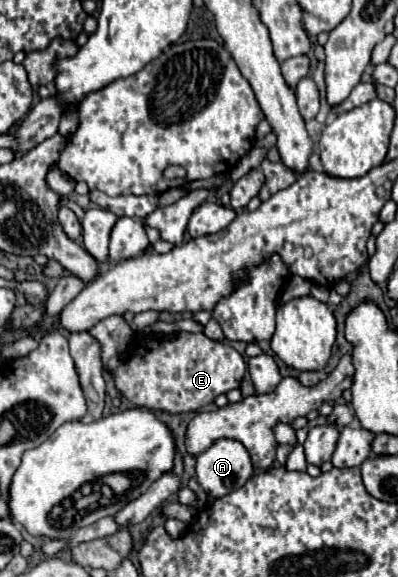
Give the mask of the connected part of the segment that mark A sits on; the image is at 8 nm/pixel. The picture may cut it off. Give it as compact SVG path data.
M217 439L197 457L195 473L199 485L209 495L223 497L253 477L253 465L241 441Z

